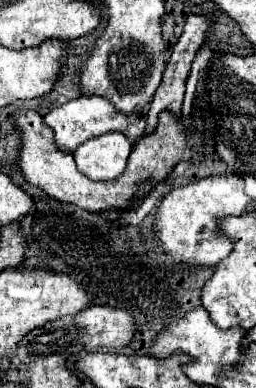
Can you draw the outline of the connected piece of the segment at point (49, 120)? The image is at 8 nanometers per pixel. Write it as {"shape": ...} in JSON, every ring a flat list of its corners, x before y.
{"shape":[[81,96,77,100,71,100,55,110,51,110,49,114,45,114,43,124,55,132,55,146,61,152,71,154,85,140,89,140,93,136,101,136,105,132,123,132,129,140,135,140,145,130,145,108,141,108,141,112,137,112,137,116,121,116,121,112,117,112,109,100,105,100,101,96]]}

